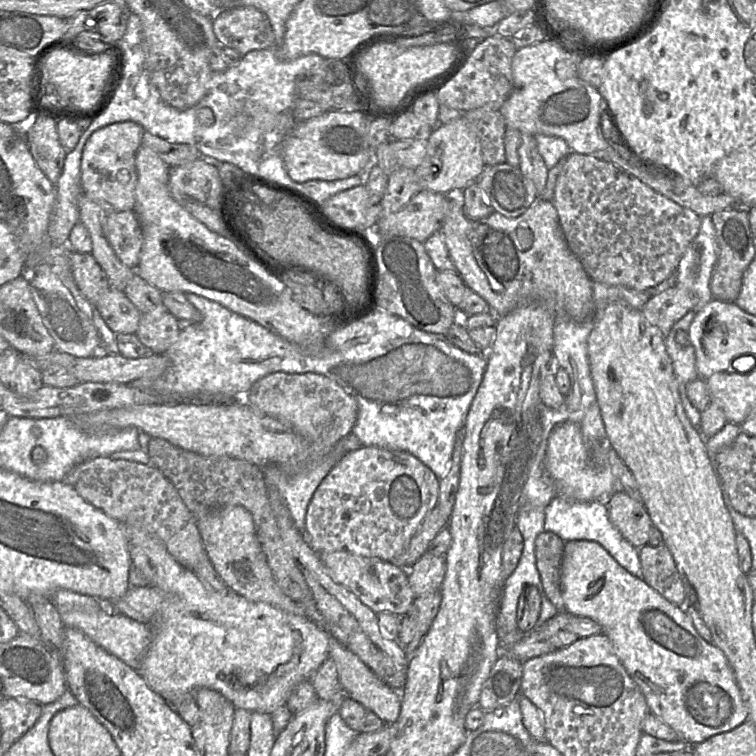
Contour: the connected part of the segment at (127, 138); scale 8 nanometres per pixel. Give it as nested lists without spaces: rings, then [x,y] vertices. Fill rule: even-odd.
[[[123,121],[103,127],[87,141],[81,160],[81,193],[108,214],[133,210],[137,185],[136,153],[145,129],[136,122]]]

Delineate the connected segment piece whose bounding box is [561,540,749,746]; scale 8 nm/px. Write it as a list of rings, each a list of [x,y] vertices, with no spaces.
[[[588,540],[565,542],[561,565],[564,610],[596,621],[607,636],[627,673],[641,689],[649,712],[677,732],[689,746],[730,732],[749,719],[734,672],[723,651],[706,642],[695,629],[684,608],[678,607],[623,567],[598,543]]]

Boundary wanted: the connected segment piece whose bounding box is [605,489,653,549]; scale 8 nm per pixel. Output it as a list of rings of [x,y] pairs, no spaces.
[[[620,489],[605,503],[611,523],[624,538],[637,549],[647,545],[653,525],[643,503]]]

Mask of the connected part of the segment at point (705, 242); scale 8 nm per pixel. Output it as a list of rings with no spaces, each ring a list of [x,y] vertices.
[[[709,215],[701,217],[698,234],[686,248],[677,268],[676,286],[689,291],[694,297],[695,307],[692,311],[698,313],[713,299],[710,290],[710,279],[713,267],[718,257],[716,230]]]

